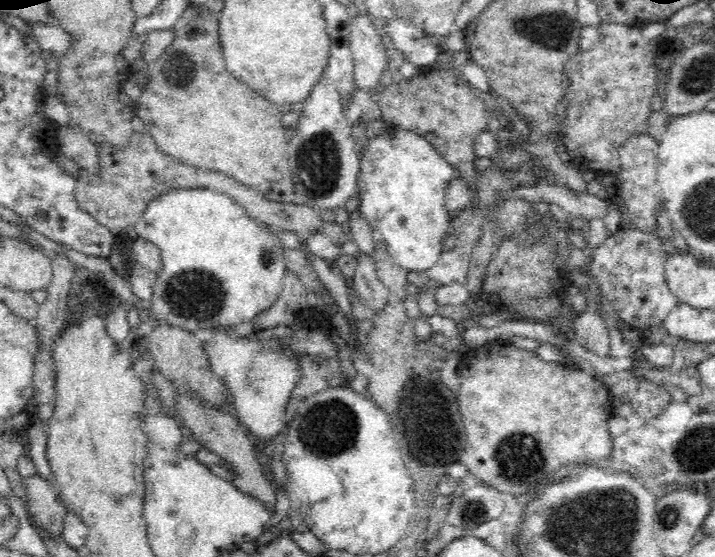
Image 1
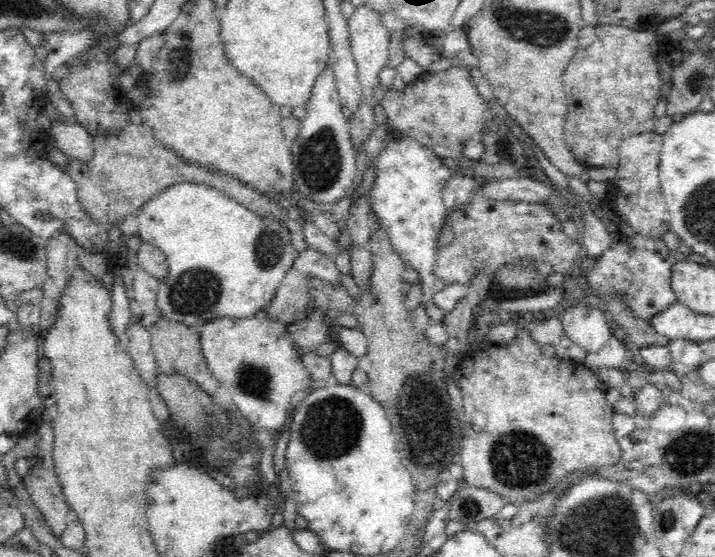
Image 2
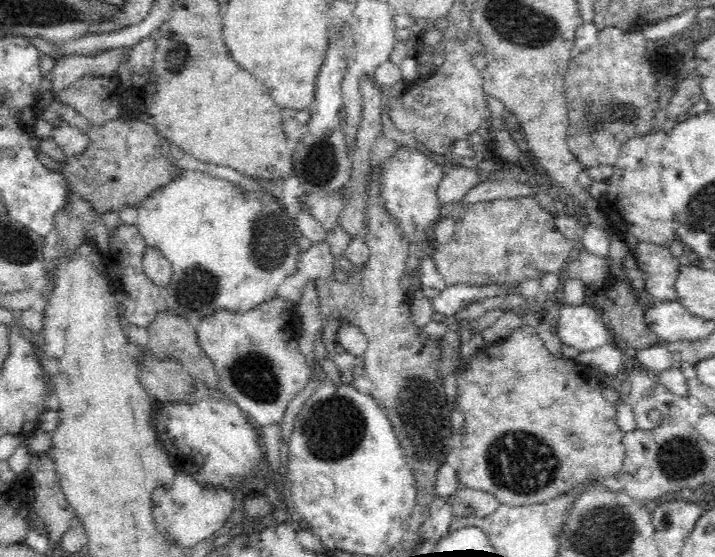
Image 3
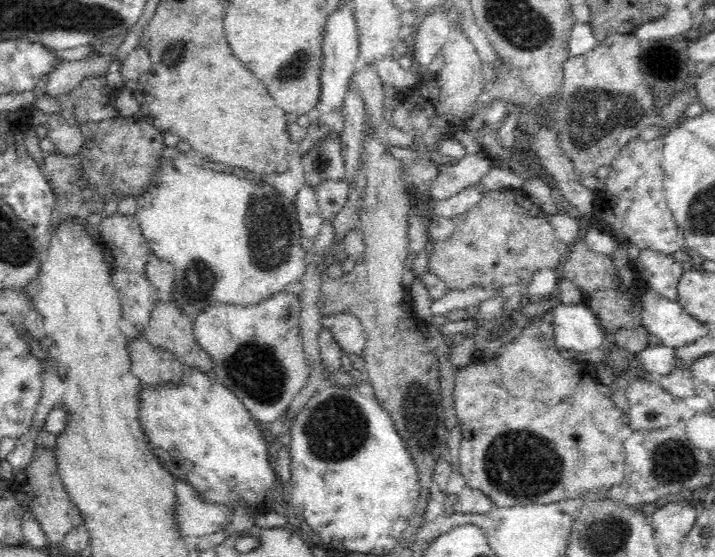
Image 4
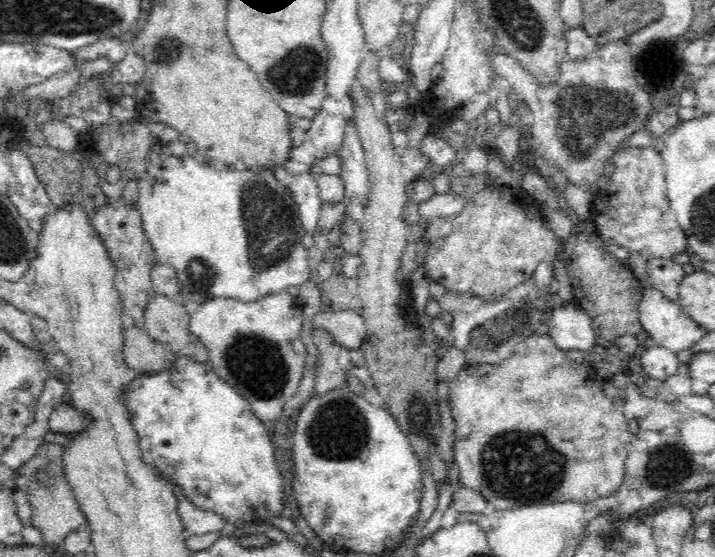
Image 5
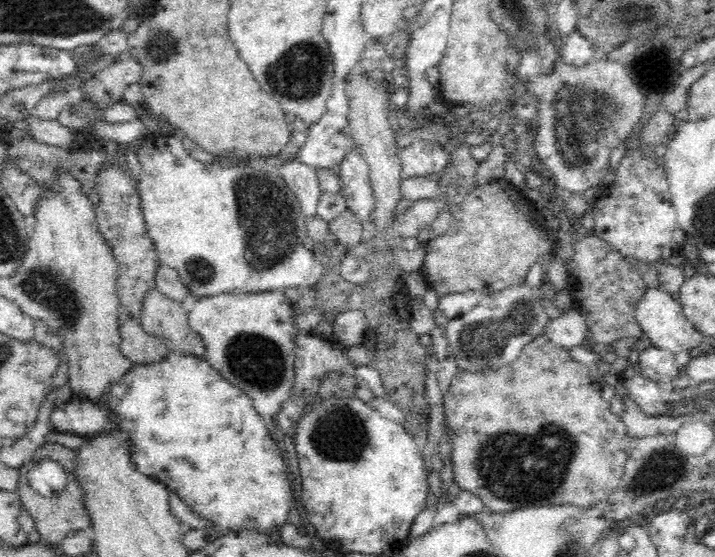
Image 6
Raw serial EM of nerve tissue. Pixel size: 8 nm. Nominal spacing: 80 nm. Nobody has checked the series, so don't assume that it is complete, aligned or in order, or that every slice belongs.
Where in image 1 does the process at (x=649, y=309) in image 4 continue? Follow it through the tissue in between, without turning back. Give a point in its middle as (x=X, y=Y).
(x=699, y=325)

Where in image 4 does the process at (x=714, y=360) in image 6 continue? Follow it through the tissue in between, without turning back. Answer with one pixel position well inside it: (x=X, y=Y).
(x=708, y=372)

